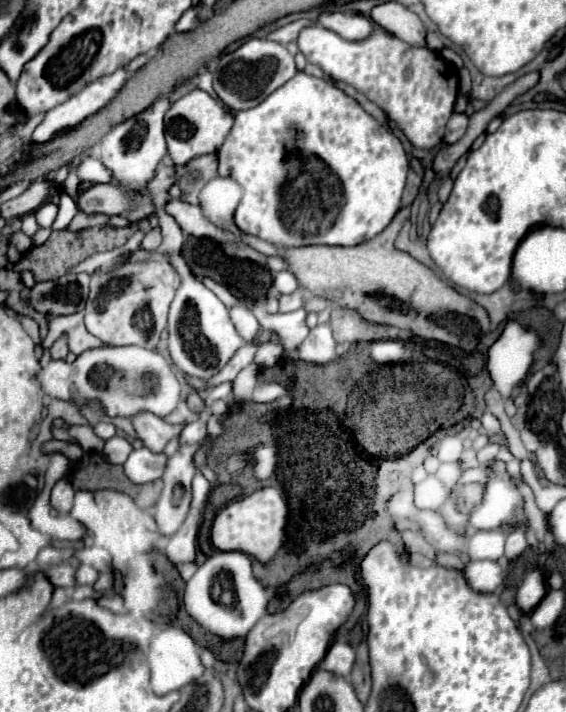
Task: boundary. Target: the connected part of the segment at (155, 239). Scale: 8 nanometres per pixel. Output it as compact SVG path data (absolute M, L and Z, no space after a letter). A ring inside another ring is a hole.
M155 227L155 229L147 231L147 235L143 239L143 247L149 251L155 251L159 245L161 245L161 235L159 235L159 227Z

